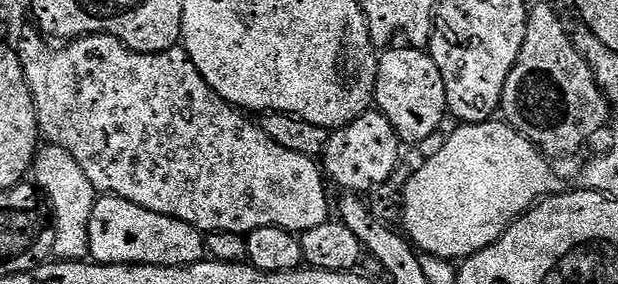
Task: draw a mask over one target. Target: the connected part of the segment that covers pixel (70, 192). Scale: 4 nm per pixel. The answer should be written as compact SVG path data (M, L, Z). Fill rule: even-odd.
M43 144L38 147L33 163L34 185L41 191L53 219L55 239L51 254L64 262L78 262L88 257L89 216L93 212L97 192L81 172L81 164L65 152L65 148Z

